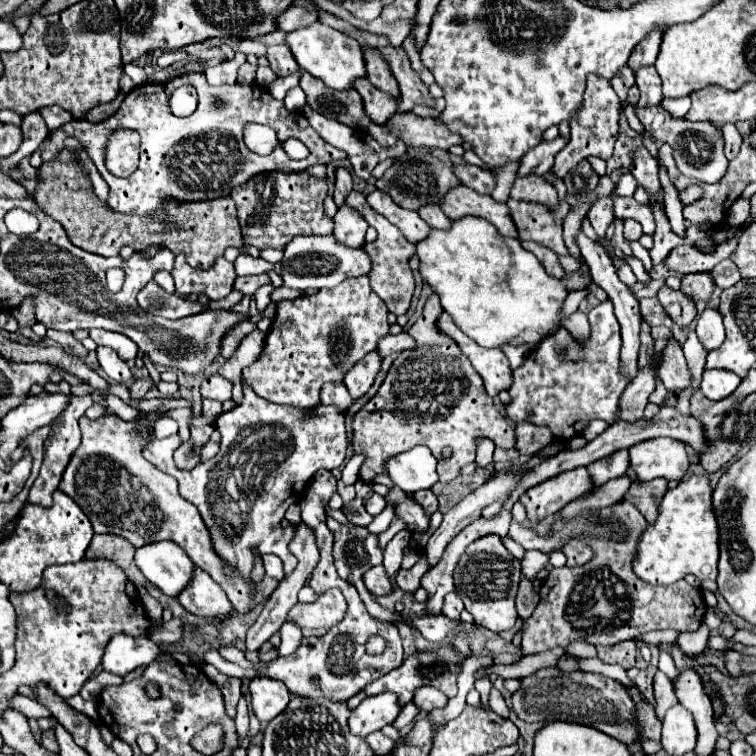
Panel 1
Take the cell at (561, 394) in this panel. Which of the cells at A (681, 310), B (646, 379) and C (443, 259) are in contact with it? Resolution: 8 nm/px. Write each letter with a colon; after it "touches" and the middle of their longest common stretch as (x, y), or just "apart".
A: apart
B: touches (619, 399)
C: touches (547, 336)

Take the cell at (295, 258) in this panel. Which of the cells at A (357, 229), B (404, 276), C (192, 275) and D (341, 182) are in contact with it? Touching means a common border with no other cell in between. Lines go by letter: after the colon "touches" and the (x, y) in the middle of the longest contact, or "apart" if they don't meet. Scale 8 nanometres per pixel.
A: touches (343, 244)
B: touches (368, 258)
C: apart
D: apart

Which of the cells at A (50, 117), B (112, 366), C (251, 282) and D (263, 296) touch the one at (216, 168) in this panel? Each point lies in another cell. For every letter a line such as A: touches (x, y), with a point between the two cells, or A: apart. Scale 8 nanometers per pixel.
A: touches (61, 126)
B: apart
C: apart
D: apart

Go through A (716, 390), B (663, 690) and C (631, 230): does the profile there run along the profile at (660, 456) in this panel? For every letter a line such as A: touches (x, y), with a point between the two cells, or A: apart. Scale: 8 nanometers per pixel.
A: apart
B: apart
C: apart

